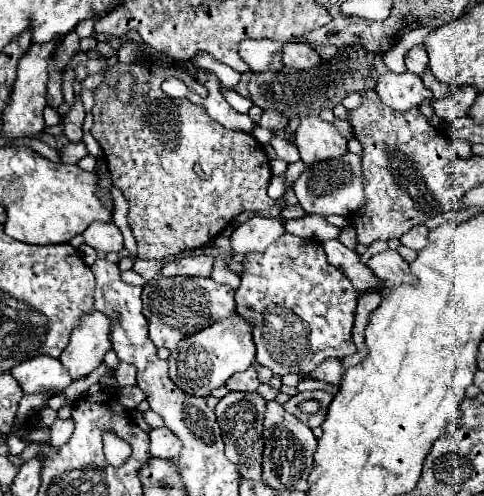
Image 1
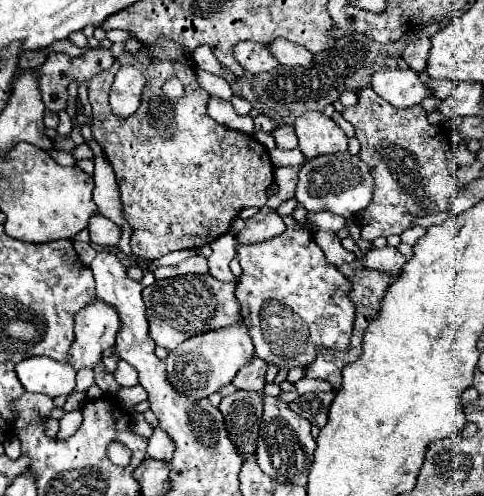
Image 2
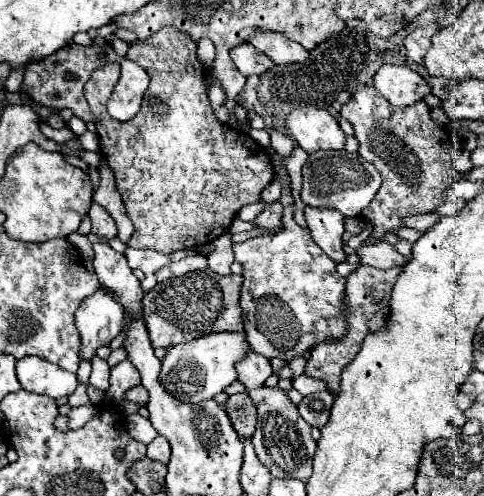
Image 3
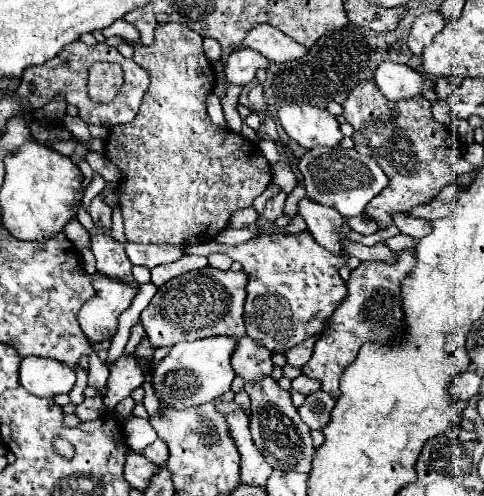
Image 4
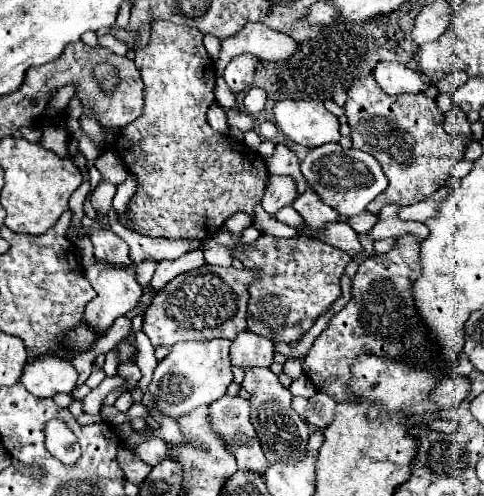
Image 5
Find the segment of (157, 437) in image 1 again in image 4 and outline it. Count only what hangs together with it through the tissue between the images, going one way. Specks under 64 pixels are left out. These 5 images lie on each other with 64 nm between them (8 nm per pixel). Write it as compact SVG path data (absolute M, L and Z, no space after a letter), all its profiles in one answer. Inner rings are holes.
M156 440L156 442L152 442L150 446L146 446L144 450L142 450L142 454L152 462L152 464L156 464L156 466L162 466L162 464L166 464L166 460L168 460L168 446L164 444L164 440Z

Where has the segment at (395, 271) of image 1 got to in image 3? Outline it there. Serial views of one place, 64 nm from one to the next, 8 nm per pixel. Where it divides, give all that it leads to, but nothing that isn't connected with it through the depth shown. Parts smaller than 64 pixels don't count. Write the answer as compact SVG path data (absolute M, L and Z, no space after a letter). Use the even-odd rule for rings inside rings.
M378 240L370 246L360 246L356 250L356 254L360 256L362 264L376 266L376 268L392 268L392 266L406 262L406 258L402 254L398 254L386 240Z

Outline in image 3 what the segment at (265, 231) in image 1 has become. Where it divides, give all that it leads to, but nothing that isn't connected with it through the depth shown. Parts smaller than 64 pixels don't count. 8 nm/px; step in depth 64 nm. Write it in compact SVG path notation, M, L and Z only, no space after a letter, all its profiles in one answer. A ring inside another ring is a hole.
M272 202L258 214L254 224L258 228L264 228L264 230L276 230L280 226L280 218L282 218L282 204L280 202Z

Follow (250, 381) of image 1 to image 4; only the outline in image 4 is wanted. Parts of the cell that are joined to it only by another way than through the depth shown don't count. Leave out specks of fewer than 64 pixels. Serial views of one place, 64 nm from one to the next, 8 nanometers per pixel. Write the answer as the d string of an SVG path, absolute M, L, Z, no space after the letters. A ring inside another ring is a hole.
M244 336L234 348L232 368L244 380L260 380L260 376L272 372L272 352L250 336Z

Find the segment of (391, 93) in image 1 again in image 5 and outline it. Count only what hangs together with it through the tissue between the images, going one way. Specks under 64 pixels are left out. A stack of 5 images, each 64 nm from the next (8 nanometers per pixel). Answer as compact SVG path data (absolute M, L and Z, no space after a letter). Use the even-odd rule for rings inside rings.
M378 62L374 68L374 78L390 96L418 94L430 86L428 76L418 76L418 72L406 68L400 62Z

